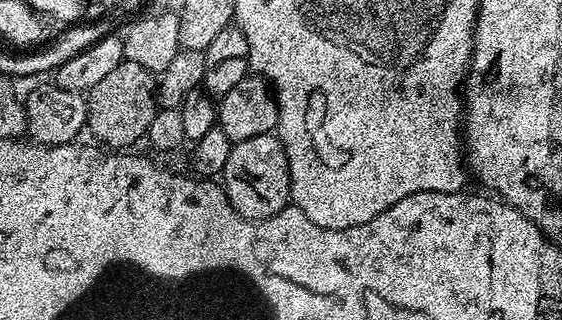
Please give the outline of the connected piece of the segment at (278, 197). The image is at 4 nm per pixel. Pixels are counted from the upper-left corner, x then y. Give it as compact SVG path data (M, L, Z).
M276 134L247 137L247 141L234 143L231 149L231 157L227 157L227 165L223 172L223 186L229 203L245 219L266 219L290 206L289 162L287 161L287 153Z

